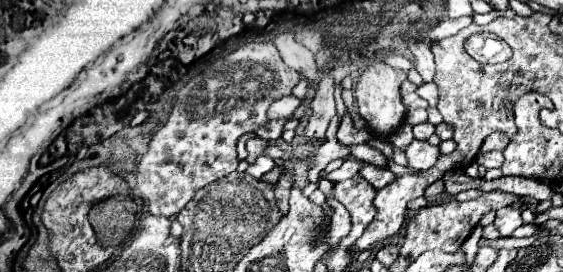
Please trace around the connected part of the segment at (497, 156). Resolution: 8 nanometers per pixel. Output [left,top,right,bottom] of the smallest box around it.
[475,151,503,169]

